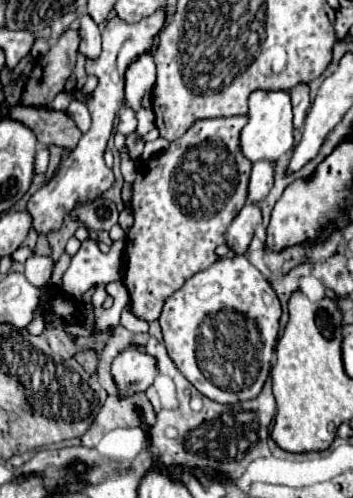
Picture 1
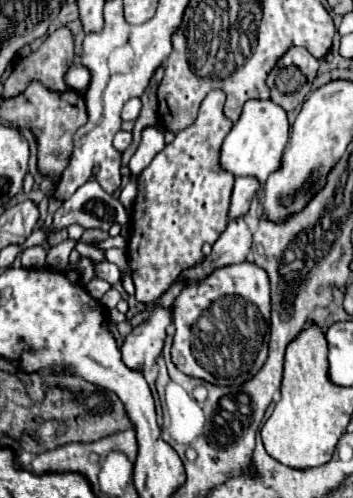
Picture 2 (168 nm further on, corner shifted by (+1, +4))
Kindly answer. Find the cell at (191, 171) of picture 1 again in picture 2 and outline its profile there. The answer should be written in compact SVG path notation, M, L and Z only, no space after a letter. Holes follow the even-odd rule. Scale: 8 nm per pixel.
M212 90L202 102L196 122L178 132L140 174L138 196L132 210L128 258L136 298L144 304L156 302L160 294L178 280L184 268L200 262L204 258L202 244L214 244L228 224L234 176L224 172L218 164L222 140L232 128L232 120L222 112L224 100L224 92Z

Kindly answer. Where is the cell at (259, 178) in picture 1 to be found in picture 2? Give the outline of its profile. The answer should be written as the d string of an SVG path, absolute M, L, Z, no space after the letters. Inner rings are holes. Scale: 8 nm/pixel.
M236 178L234 190L232 190L232 200L230 200L228 220L234 220L234 218L248 214L252 198L254 198L258 188L260 188L260 184L254 178Z

